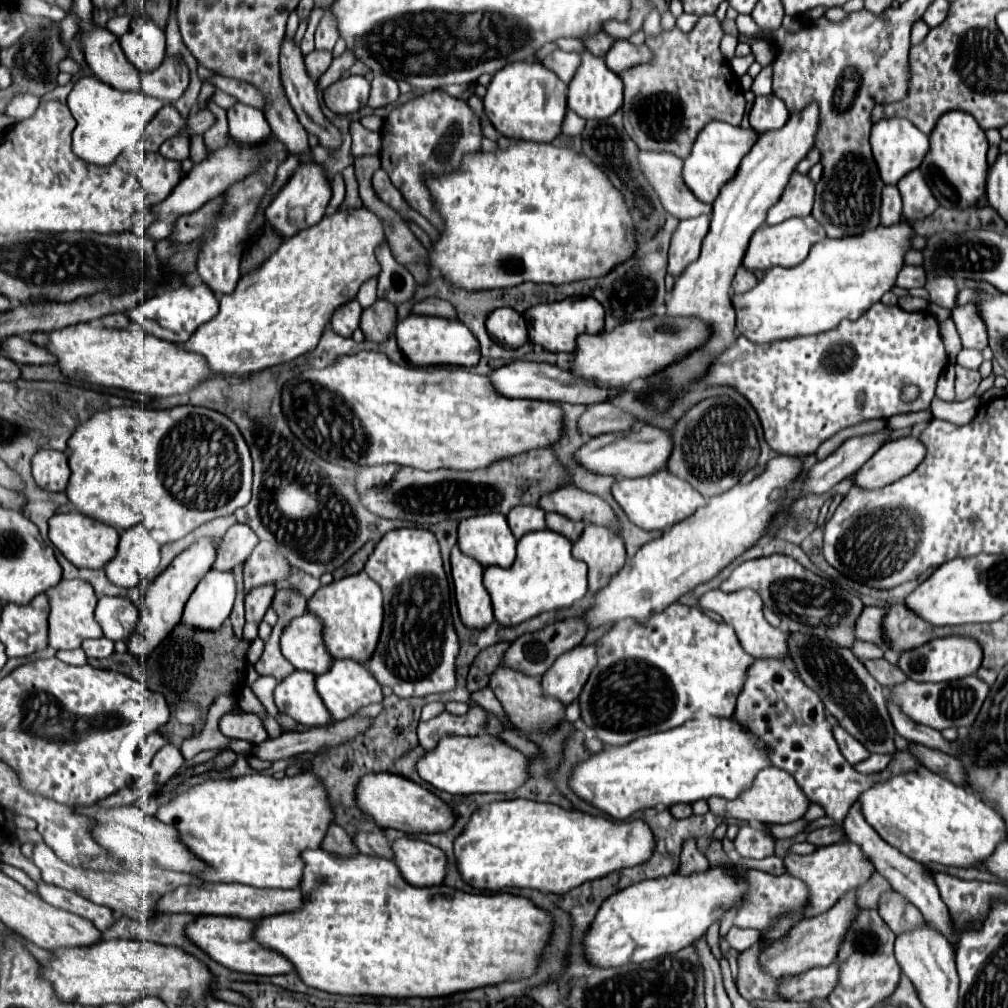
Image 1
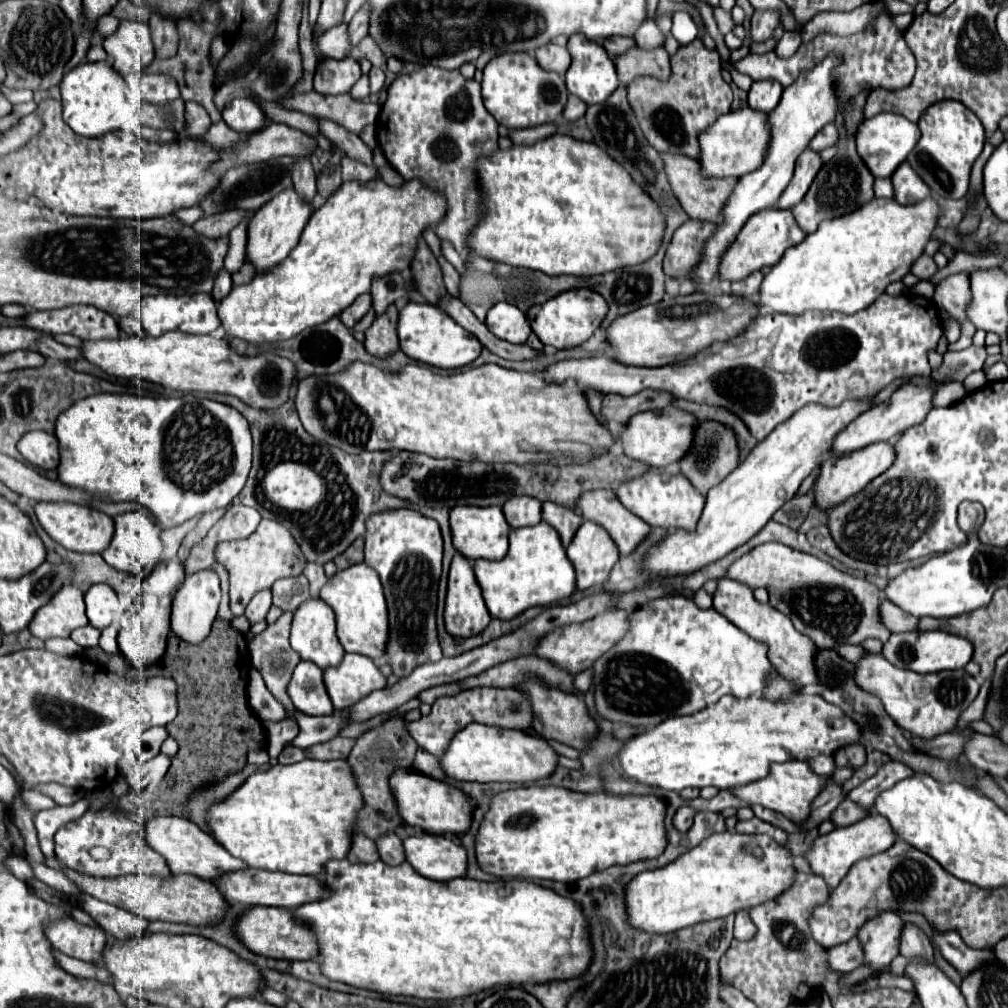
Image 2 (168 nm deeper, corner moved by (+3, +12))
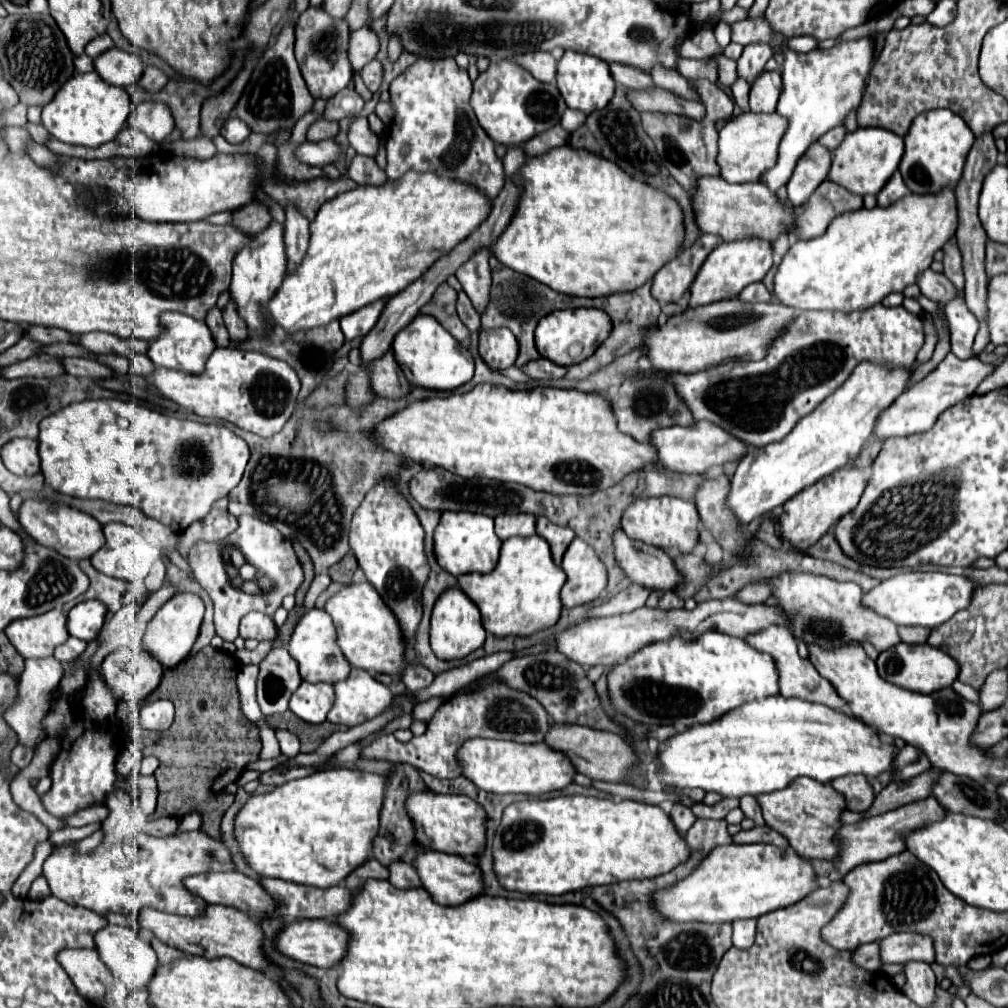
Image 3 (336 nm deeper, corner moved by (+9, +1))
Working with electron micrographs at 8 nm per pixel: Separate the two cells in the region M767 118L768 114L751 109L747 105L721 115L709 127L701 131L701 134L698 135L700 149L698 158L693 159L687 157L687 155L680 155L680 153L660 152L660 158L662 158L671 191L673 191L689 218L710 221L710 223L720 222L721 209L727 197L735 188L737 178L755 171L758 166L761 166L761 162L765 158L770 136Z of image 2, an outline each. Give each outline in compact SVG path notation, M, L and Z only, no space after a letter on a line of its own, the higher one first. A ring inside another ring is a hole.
M748 105L718 117L698 135L699 174L704 179L721 179L743 177L755 171L761 166L769 144L767 118L768 114L751 109Z
M660 152L660 158L662 158L671 191L675 194L676 199L679 200L679 204L688 217L710 221L710 223L720 222L721 209L727 197L735 188L737 178L704 179L699 174L698 158L693 159L692 157L687 157L687 155L680 155L680 153Z

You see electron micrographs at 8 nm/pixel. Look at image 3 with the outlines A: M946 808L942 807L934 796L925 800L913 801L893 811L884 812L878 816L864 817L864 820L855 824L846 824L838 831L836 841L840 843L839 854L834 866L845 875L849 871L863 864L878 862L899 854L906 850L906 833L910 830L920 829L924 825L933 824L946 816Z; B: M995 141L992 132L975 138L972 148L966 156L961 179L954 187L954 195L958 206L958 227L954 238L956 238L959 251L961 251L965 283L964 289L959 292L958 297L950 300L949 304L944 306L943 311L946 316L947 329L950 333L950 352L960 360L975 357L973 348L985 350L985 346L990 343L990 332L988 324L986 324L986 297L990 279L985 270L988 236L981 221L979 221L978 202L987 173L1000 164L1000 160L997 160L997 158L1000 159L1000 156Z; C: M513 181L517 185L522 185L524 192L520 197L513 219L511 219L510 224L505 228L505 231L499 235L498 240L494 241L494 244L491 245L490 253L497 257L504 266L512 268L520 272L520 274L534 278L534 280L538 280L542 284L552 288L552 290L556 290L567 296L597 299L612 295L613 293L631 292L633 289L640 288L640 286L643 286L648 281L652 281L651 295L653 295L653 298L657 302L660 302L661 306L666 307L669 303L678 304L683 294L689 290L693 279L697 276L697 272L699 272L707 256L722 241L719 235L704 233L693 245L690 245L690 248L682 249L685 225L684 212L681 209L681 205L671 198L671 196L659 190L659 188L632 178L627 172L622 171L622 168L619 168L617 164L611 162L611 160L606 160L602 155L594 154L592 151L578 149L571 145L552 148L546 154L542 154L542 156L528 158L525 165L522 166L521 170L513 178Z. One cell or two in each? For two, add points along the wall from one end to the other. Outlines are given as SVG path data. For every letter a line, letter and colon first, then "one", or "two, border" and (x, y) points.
A: one
B: two, border (962, 291), (964, 302), (978, 321), (978, 330), (973, 340), (973, 347)
C: two, border (682, 250), (667, 261), (651, 277), (652, 280)

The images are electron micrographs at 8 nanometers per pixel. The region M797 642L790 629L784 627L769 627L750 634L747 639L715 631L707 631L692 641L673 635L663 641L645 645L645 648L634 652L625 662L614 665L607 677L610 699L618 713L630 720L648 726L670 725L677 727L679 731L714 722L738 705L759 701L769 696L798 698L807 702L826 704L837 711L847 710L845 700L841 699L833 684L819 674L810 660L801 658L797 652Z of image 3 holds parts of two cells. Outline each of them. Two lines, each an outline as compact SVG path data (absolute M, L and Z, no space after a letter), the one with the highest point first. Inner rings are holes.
M769 627L761 632L750 634L746 639L746 642L755 648L757 651L769 654L773 657L774 663L777 665L778 671L778 687L780 689L780 695L785 698L798 698L801 700L807 700L807 702L826 704L829 708L833 708L837 711L847 710L845 700L841 699L835 690L833 684L823 678L819 671L816 670L813 663L807 658L801 658L797 652L797 642L793 637L790 629L784 627Z
M707 631L692 641L673 635L663 641L645 645L645 648L634 652L625 662L614 665L607 679L610 699L619 714L637 723L648 726L670 725L679 731L714 722L738 705L780 695L777 665L771 655L755 650L746 639L715 631Z

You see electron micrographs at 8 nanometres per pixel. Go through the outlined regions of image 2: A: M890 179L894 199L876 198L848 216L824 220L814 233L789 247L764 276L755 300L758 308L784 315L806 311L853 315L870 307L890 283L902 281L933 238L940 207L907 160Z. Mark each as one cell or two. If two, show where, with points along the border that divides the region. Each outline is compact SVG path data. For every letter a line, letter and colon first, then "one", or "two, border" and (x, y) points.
A: two, border (932, 195), (926, 196), (913, 204), (901, 204), (893, 199)

